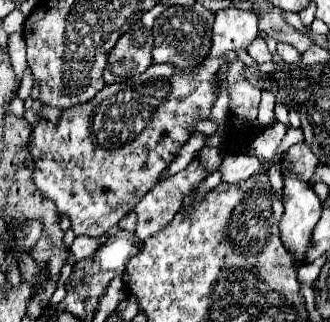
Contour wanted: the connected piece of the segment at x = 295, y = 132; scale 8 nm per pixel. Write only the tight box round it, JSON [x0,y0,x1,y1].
[276,128,304,161]

